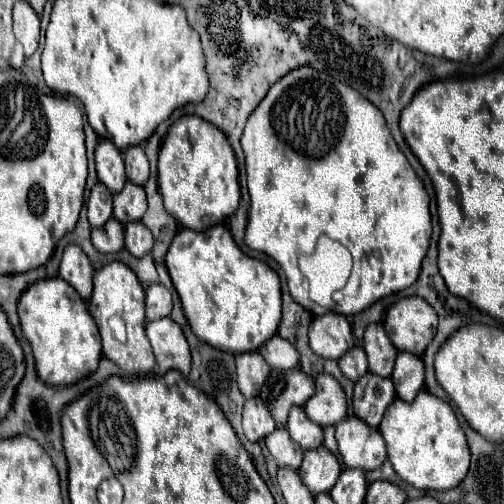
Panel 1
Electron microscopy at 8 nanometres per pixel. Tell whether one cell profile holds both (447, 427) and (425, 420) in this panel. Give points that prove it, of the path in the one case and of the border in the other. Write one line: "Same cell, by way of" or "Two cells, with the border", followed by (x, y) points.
Same cell, by way of (439, 404)

